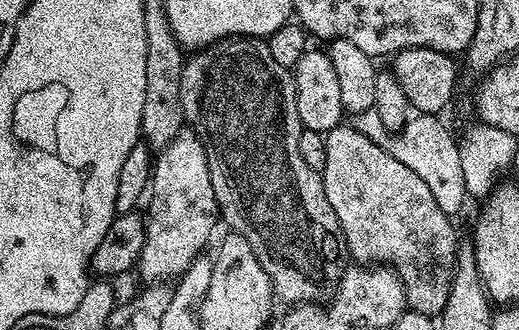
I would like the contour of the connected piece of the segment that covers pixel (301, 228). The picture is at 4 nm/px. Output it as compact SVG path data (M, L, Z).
M255 37L220 39L192 55L184 62L181 73L181 109L186 126L194 131L207 154L222 222L224 219L234 234L249 241L261 269L269 273L276 300L284 299L287 305L319 305L330 300L345 270L343 230L329 197L325 197L322 174L309 169L297 149L297 137L304 129L297 117L292 72L277 65L266 42Z

